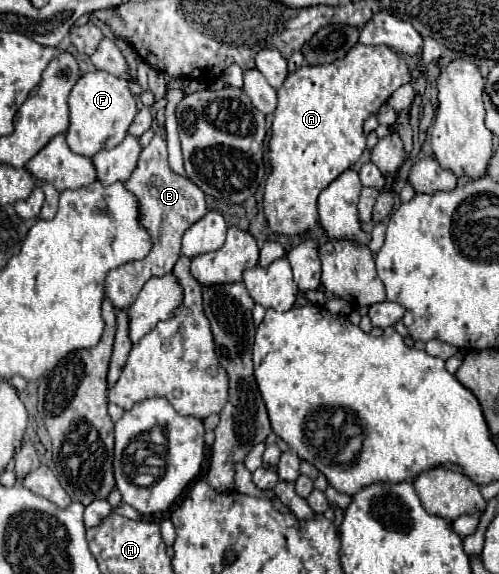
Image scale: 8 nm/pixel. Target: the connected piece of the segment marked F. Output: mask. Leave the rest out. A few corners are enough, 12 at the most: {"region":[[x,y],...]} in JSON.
{"region":[[84,73],[70,91],[68,147],[114,149],[138,113],[130,81]]}

